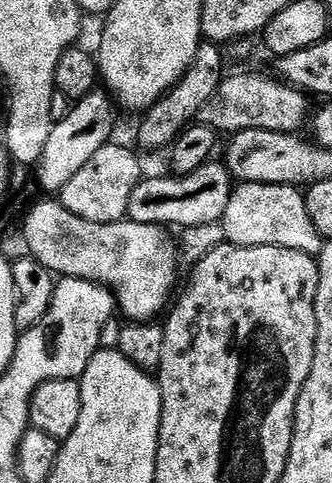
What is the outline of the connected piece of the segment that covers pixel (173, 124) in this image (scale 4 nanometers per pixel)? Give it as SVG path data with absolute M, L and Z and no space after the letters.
M203 41L199 46L194 63L190 65L190 69L177 84L162 97L162 101L151 106L149 110L141 115L142 123L138 126L138 146L139 151L142 150L162 150L173 147L178 137L192 125L192 123L201 115L202 110L212 100L212 96L218 93L218 86L224 77L224 65L222 63L222 51L215 43Z

